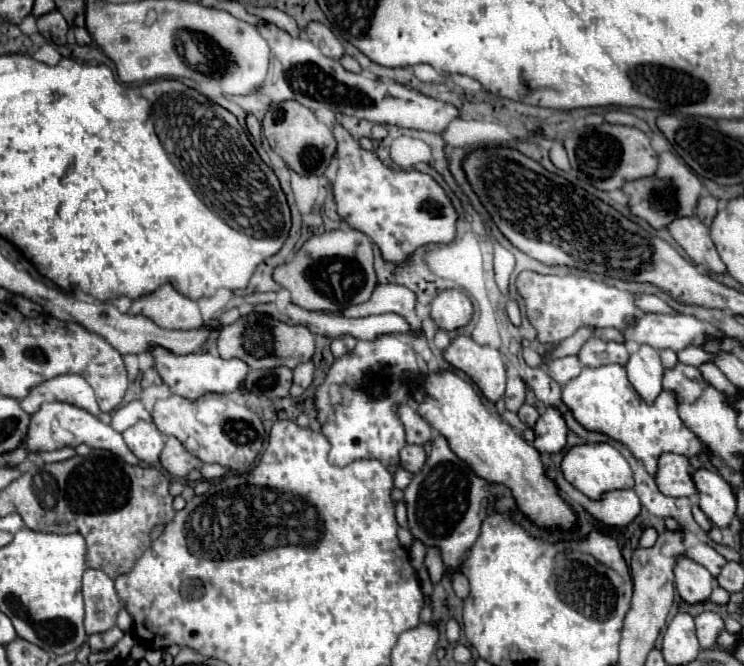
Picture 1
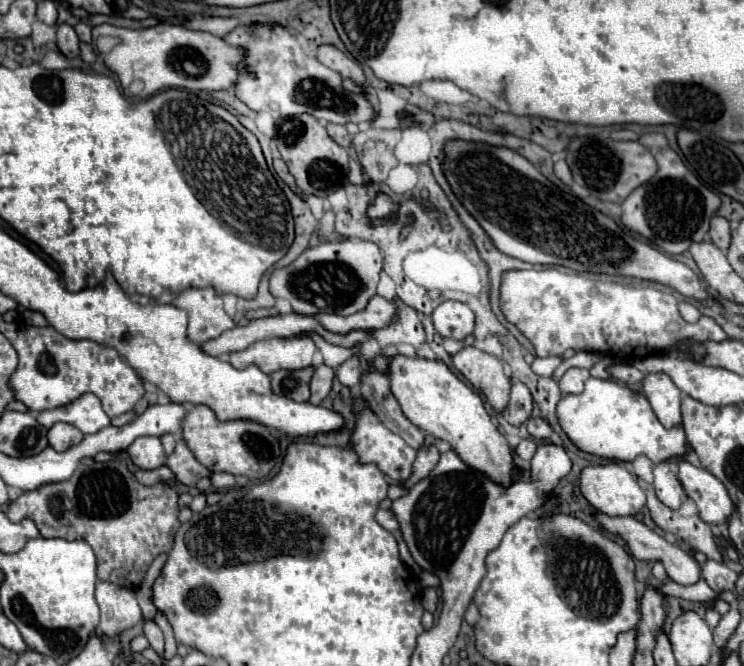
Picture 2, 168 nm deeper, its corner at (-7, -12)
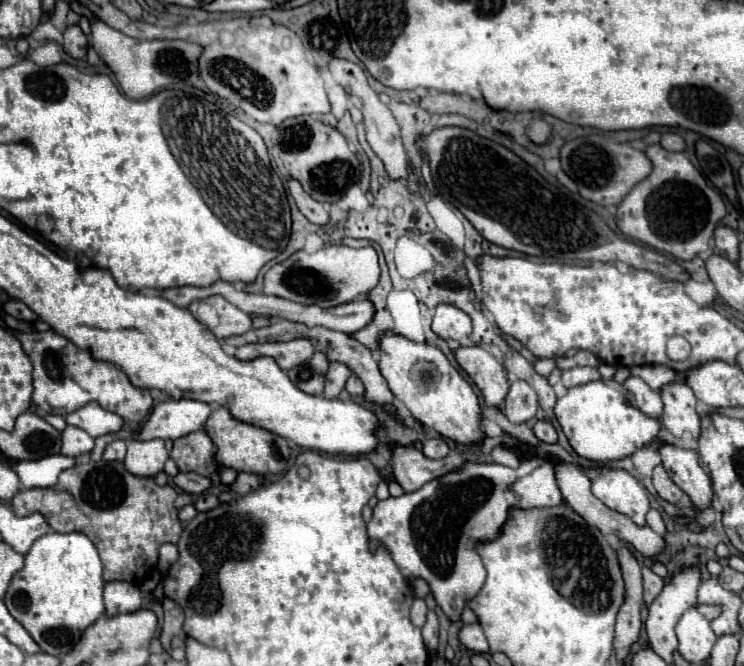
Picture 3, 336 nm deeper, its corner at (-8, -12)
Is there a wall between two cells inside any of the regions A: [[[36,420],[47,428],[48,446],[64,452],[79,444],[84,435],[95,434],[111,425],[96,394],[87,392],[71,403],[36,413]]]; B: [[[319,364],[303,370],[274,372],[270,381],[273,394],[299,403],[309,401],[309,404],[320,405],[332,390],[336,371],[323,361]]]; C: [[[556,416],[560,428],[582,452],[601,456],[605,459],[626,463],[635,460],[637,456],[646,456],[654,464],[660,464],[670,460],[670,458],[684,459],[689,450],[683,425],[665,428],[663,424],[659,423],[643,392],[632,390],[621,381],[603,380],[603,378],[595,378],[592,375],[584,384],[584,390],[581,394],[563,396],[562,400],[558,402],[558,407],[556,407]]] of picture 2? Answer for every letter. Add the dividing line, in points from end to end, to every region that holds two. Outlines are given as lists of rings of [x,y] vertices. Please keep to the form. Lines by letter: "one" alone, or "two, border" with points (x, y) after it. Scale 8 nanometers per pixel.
A: two, border (48, 429), (56, 421), (65, 421), (74, 425), (83, 435)
B: two, border (314, 366), (308, 384), (309, 400)
C: one

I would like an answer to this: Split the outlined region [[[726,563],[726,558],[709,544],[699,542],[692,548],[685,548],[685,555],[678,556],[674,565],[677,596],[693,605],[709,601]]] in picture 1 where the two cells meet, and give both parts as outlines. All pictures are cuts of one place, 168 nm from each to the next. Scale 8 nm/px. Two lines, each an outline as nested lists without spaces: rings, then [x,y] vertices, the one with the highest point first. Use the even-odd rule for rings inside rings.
[[[702,542],[695,544],[695,546],[692,545],[692,548],[685,548],[685,556],[694,560],[697,564],[704,566],[710,572],[714,583],[716,583],[722,567],[727,563],[726,558],[721,556],[715,548]]]
[[[678,556],[674,565],[674,577],[676,594],[686,603],[697,605],[709,601],[715,583],[704,566],[688,556]]]

